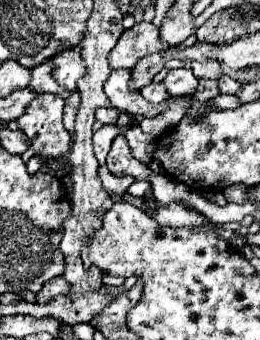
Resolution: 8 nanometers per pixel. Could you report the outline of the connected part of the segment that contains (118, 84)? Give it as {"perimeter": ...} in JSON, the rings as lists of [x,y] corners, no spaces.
{"perimeter":[[[113,70],[109,80],[105,82],[105,94],[111,100],[111,104],[127,114],[143,114],[143,116],[155,116],[163,110],[169,108],[169,104],[173,104],[177,98],[167,98],[165,102],[153,106],[149,104],[139,90],[131,90],[129,88],[131,82],[131,72],[129,70]]]}

